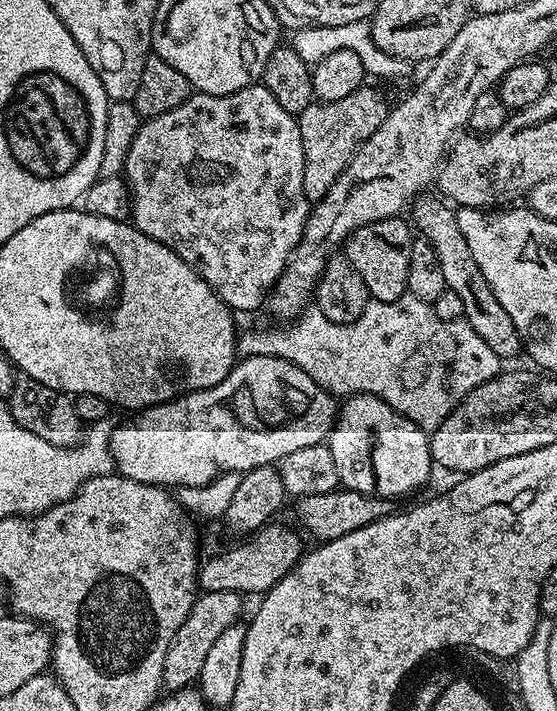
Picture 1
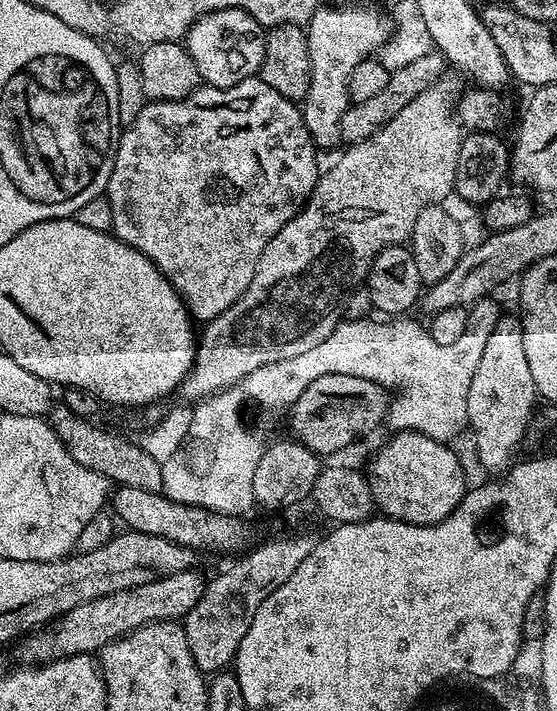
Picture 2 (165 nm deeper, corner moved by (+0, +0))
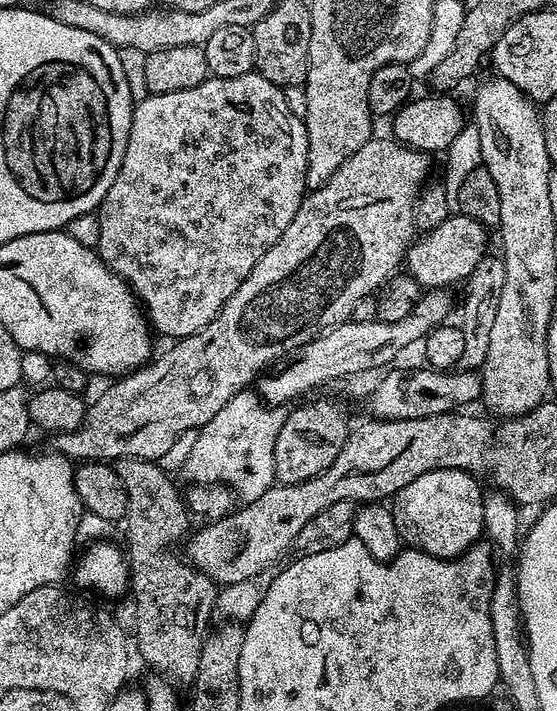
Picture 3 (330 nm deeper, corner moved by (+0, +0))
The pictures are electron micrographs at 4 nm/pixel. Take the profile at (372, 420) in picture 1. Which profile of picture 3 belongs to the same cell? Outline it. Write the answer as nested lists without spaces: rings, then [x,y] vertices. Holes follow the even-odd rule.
[[[435,468],[402,486],[402,490],[390,500],[394,524],[400,536],[411,547],[443,560],[463,556],[485,535],[483,500],[486,492],[484,488],[480,489],[476,480],[479,479],[471,472]]]

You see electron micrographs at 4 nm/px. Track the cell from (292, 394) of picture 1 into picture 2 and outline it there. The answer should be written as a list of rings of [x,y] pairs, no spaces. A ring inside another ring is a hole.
[[[326,374],[318,382],[310,382],[306,390],[297,398],[290,409],[288,424],[292,427],[291,435],[305,444],[309,450],[321,458],[327,458],[331,452],[340,452],[347,444],[352,444],[363,432],[372,432],[381,423],[385,423],[388,414],[390,396],[380,385],[366,378],[354,378],[350,374]]]

